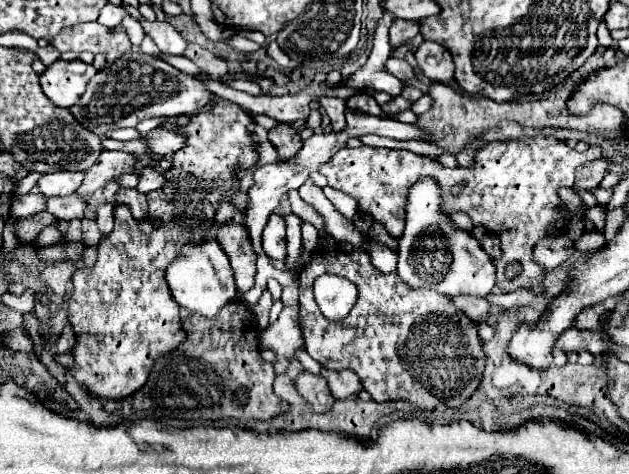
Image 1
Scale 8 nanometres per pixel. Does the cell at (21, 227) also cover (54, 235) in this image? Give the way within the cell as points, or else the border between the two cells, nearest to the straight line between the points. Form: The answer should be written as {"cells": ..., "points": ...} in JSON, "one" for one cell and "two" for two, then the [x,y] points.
{"cells":"two","points":[[31,245],[31,243],[34,243],[34,240],[37,240],[38,234],[40,234],[40,232],[43,231],[45,227],[55,225]]}

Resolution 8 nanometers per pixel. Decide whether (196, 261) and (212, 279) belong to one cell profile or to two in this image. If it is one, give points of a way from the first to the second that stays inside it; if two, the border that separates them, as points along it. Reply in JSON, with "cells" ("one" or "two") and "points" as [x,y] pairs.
{"cells":"one","points":[[209,273]]}

